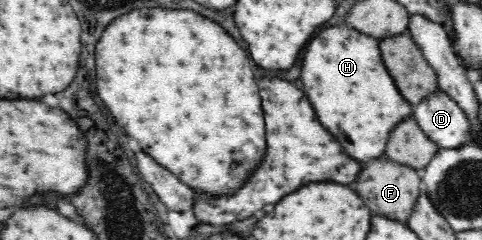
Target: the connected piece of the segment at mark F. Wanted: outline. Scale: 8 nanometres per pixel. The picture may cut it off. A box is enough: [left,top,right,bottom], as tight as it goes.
[354,155,422,224]

